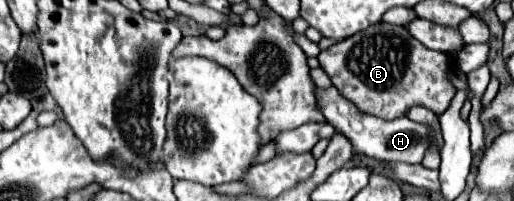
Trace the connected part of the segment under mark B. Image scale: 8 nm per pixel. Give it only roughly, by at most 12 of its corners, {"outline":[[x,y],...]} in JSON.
{"outline":[[379,22],[317,60],[341,96],[385,120],[443,114],[449,54]]}

